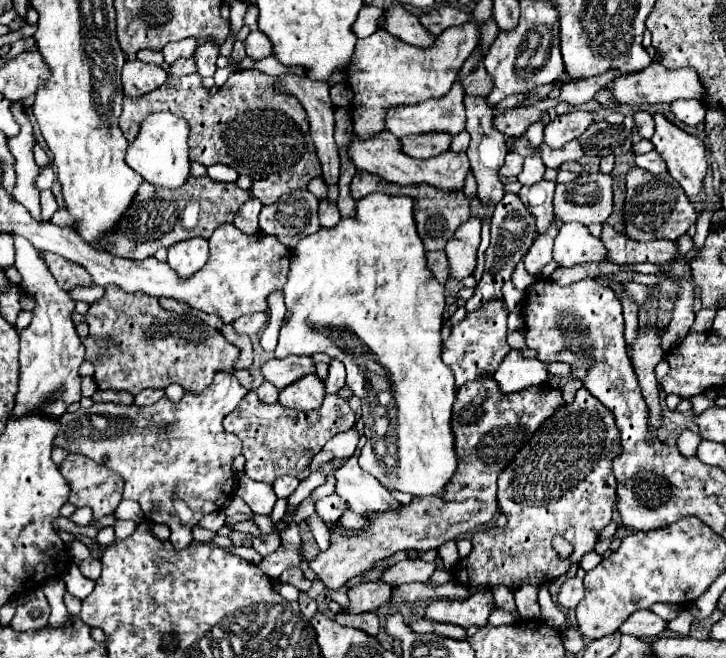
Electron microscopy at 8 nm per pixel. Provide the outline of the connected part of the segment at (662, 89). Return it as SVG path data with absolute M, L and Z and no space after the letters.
M652 61L652 65L640 73L632 73L630 77L618 77L606 89L612 89L616 101L638 107L638 105L658 105L658 103L672 103L676 99L698 99L704 101L704 85L696 73L696 69L666 69L662 63Z

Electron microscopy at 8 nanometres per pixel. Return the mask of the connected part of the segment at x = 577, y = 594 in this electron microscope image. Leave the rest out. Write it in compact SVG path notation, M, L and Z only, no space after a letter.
M578 577L568 579L558 593L558 603L566 609L574 609L582 599L584 599L584 585L582 585L582 579Z

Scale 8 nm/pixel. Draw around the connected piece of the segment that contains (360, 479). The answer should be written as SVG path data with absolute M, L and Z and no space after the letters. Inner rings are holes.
M352 455L342 467L336 469L336 495L344 497L350 509L362 517L402 507L388 489L384 489L370 473L360 469L358 455Z

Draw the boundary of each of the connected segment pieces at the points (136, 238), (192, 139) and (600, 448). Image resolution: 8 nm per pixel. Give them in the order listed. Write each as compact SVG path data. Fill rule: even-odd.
M188 177L180 189L156 189L144 181L136 191L130 207L116 223L114 231L100 239L104 251L126 257L126 259L146 259L152 257L158 249L168 249L174 243L192 237L208 239L216 227L222 223L232 223L240 205L248 201L248 191L240 189L236 183L218 183L204 177Z
M244 69L232 73L218 93L210 95L202 89L198 73L174 77L144 97L124 97L120 129L124 137L132 141L138 133L140 121L144 121L148 113L170 111L180 115L190 125L188 147L192 161L206 167L224 163L234 167L240 175L250 175L254 179L254 197L258 197L262 205L272 205L284 193L306 189L306 185L320 175L320 161L310 137L304 107L296 101L296 97L280 93L276 85L276 77L256 69Z
M584 387L578 389L574 401L572 401L572 403L564 403L560 409L556 409L556 413L554 413L552 417L548 417L548 419L540 425L540 429L538 429L538 431L526 441L526 445L516 453L516 457L512 459L512 463L500 473L500 477L498 477L498 505L500 505L502 513L508 517L508 525L506 525L504 529L498 529L498 527L488 529L486 535L482 535L482 531L474 533L474 535L472 535L472 553L470 553L468 557L464 557L464 559L458 561L458 565L452 569L452 579L458 581L458 583L464 583L466 587L470 587L470 585L492 585L492 587L494 587L494 585L506 585L506 587L510 587L510 589L514 591L514 589L520 589L522 585L542 585L542 583L548 583L548 581L552 581L552 579L564 575L572 563L580 563L580 559L582 559L586 553L594 551L594 545L596 545L596 541L598 541L600 531L612 521L612 511L614 511L614 505L616 505L616 501L618 501L616 477L614 477L614 471L612 471L612 459L616 459L620 453L622 453L620 431L618 431L618 427L616 427L616 421L614 421L612 411L606 409L604 405L600 405L600 401L596 401L596 397L592 397ZM554 535L562 535L566 541L570 541L570 543L574 545L574 555L572 555L570 559L560 559L560 557L558 557L558 553L556 553L554 547L552 547L552 537L554 537Z

